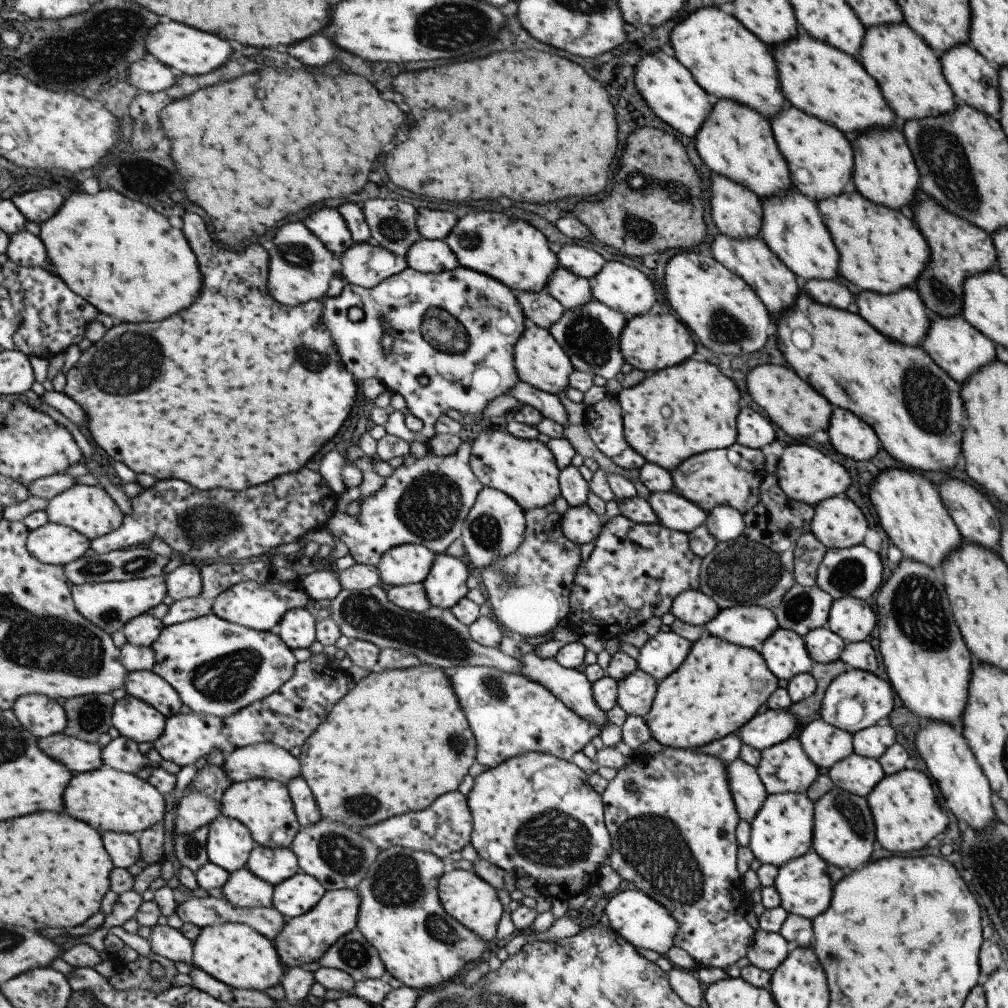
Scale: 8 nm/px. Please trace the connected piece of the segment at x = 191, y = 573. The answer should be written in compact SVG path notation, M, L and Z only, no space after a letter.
M184 561L166 575L166 583L175 601L198 597L204 590L201 565Z

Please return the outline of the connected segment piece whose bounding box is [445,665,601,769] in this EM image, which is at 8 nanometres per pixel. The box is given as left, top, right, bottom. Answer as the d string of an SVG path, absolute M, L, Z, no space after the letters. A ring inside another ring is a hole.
M465 665L452 668L445 675L474 736L475 762L485 768L493 768L508 758L530 752L549 753L569 761L575 752L581 751L600 733L600 726L586 722L544 686L519 673Z

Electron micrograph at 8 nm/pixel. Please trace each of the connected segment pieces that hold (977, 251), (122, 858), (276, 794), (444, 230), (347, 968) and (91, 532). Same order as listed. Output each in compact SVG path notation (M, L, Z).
M919 188L914 192L909 206L912 209L912 218L915 218L915 226L930 252L926 267L923 267L915 279L915 290L931 314L944 317L961 315L962 282L969 275L996 268L991 237L982 228L952 215L946 208L939 208L939 204Z
M102 833L106 849L114 860L114 865L121 868L129 868L133 864L141 864L142 858L141 840L138 834L131 833Z
M258 779L233 783L221 802L221 812L235 820L243 821L253 833L257 845L267 848L291 847L301 830L290 788L283 781Z
M416 208L415 226L420 238L442 241L457 222L451 212L439 212L431 208Z
M357 928L340 936L319 963L322 968L346 972L354 978L355 983L365 979L387 977L376 948Z
M75 485L73 488L58 494L50 499L45 510L48 512L49 520L52 523L59 523L70 526L93 541L114 530L121 528L126 518L126 513L118 505L118 502L101 485Z

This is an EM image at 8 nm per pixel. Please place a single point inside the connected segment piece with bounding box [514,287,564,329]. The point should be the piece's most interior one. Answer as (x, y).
(539, 308)

